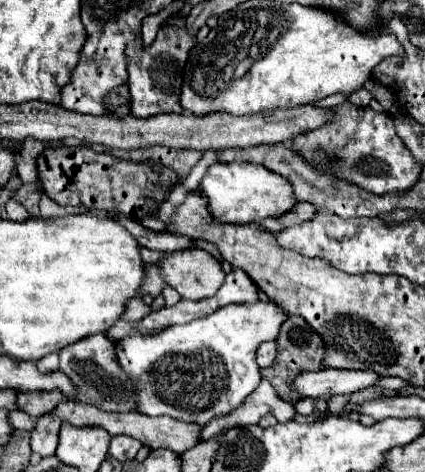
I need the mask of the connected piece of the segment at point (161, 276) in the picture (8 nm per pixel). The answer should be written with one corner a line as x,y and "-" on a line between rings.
187,249
185,253
169,253
161,261
161,267
163,269
159,269
157,265
147,265
147,275
141,285
139,297
143,297
143,295
157,297
163,289
163,283
165,283
165,285
171,285
173,289
177,289
177,293
183,299
201,301
201,297
213,297
225,279
221,263
215,257
211,257
209,253
205,253
203,249

